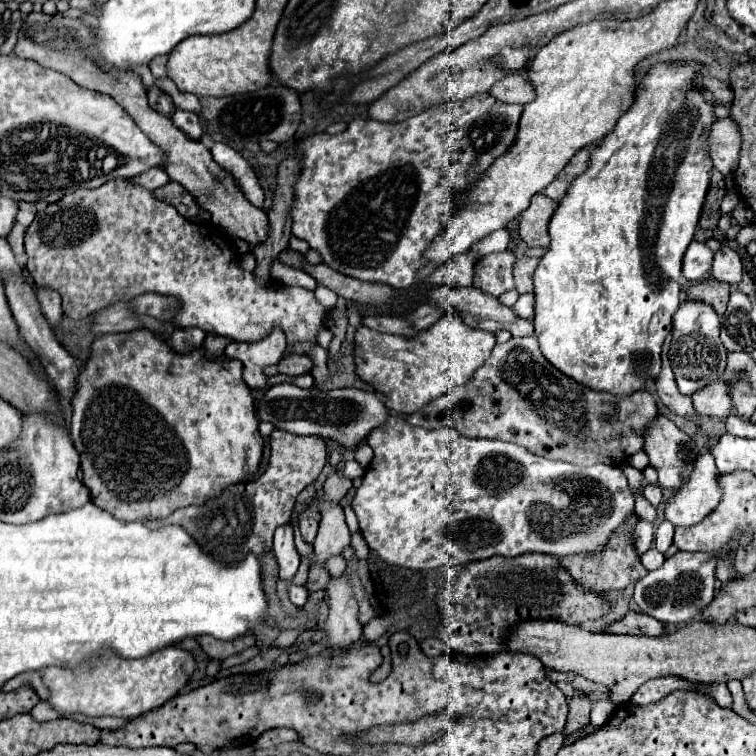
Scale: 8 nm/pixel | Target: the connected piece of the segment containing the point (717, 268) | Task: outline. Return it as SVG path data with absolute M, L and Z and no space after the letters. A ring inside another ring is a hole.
M721 242L721 248L715 252L711 276L721 280L721 282L727 282L727 284L741 282L741 276L743 276L741 258L739 258L739 254L735 250L725 246L725 242Z

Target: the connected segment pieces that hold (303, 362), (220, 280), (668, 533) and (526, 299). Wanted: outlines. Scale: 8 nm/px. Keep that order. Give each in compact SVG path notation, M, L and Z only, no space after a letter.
M285 354L279 364L269 366L265 369L268 376L276 374L289 374L289 376L297 376L297 374L305 374L309 372L313 366L311 358L307 356L297 356L297 354Z
M125 180L105 182L103 186L99 186L99 188L95 188L95 190L77 190L77 192L73 192L73 194L63 196L59 202L49 204L43 212L39 212L39 214L35 216L33 224L27 228L27 234L25 234L25 252L27 252L27 256L29 256L29 260L27 260L27 270L29 270L29 274L33 276L35 284L37 284L39 288L51 288L51 290L59 292L59 296L63 298L63 312L65 312L69 318L73 318L73 320L83 320L83 318L87 318L89 314L99 312L99 310L103 310L103 308L107 308L107 306L111 306L111 304L115 304L115 302L123 302L123 300L127 302L127 300L133 300L135 296L141 296L141 294L145 294L145 292L159 292L159 294L163 294L163 296L175 296L175 298L179 298L179 300L183 302L183 306L181 306L181 310L179 310L179 314L177 314L177 318L175 318L175 326L179 326L179 328L197 326L197 328L203 328L205 332L229 336L229 338L233 338L233 340L237 340L237 342L253 342L253 340L265 338L265 336L273 330L273 326L279 326L279 328L285 330L287 344L295 344L295 342L305 342L305 340L315 342L315 340L317 340L317 330L323 328L325 314L327 314L327 310L315 300L315 294L313 294L311 290L305 290L305 288L291 288L291 286L279 290L279 288L273 288L273 286L261 286L261 284L255 280L253 272L245 272L245 270L241 270L241 268L237 266L237 256L233 254L233 250L229 248L229 244L227 244L223 238L219 238L219 242L217 242L217 236L215 236L215 242L213 242L209 236L203 236L203 234L199 232L199 226L197 226L197 224L185 220L173 206L169 206L169 204L165 204L165 202L153 198L153 194L151 194L149 190L145 190L145 188L141 188L141 186L139 186L139 188L137 188L137 186L131 186L131 184L125 182Z
M661 522L657 532L655 532L655 546L659 552L665 552L671 544L673 544L673 532L675 532L675 526L671 522Z
M533 294L519 296L519 300L513 304L513 312L525 320L531 320L531 316L533 316Z

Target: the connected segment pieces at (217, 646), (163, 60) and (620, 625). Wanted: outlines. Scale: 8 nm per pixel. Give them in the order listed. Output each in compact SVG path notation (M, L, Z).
M251 632L245 634L245 636L241 636L241 638L235 638L233 642L221 642L221 640L213 638L213 636L197 636L195 640L201 644L201 648L205 648L205 652L207 652L209 658L217 658L217 660L225 660L227 656L239 654L245 648L249 648L249 646L255 644L255 636Z
M157 56L149 62L149 68L155 78L167 78L167 56Z
M627 612L621 620L615 620L613 624L605 626L603 632L609 634L639 634L639 636L661 636L663 624L655 618L649 618L641 612Z

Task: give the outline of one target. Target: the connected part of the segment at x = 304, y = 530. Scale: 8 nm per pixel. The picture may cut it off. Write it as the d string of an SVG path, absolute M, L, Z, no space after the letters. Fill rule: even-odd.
M301 518L299 520L299 528L301 528L301 536L305 542L313 542L315 536L317 536L317 520L313 518Z

